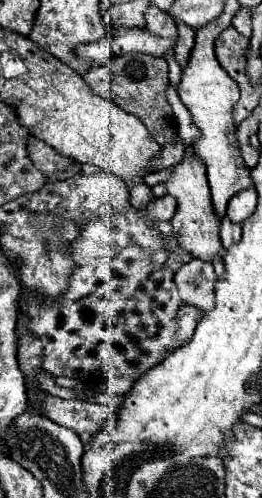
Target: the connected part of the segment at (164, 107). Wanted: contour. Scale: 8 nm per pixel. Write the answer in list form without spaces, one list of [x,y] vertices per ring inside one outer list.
[[[129,52],[123,56],[111,58],[105,66],[91,70],[83,78],[95,94],[115,102],[121,110],[137,116],[161,146],[171,144],[173,138],[177,136],[175,114],[169,102],[165,100],[169,78],[167,78],[167,62],[163,58],[141,54],[141,52]]]

